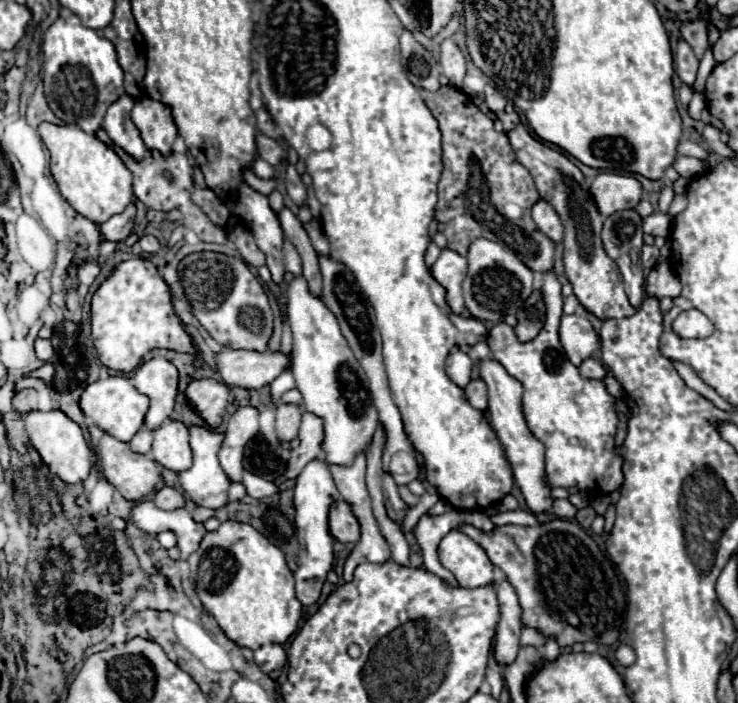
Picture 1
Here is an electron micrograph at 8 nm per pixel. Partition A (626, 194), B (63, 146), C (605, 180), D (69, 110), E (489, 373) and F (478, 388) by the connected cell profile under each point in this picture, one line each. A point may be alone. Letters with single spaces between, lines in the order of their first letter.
A C
B
D
E
F

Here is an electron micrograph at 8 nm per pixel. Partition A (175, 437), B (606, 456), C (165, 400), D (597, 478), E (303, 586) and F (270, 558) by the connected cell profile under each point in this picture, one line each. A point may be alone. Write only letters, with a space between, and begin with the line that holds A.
A
B D
C
E
F

